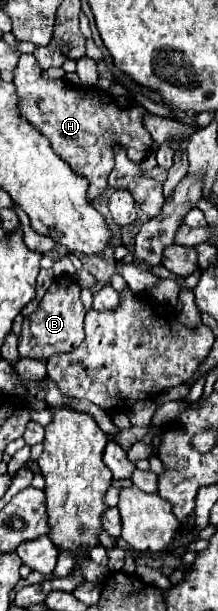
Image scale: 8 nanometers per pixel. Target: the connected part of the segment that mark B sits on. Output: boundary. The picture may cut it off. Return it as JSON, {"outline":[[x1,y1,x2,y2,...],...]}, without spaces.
{"outline":[[59,276,49,286,39,308,23,320,23,330,19,334,19,354,23,358,49,360,61,352,73,352,83,342,83,316,85,308,81,304,81,288,73,276]]}

